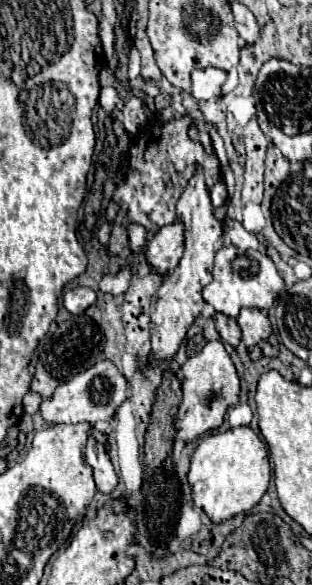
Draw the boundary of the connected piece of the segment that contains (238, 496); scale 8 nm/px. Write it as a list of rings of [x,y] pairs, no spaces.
[[[236,427],[204,437],[192,455],[188,483],[192,487],[194,505],[200,507],[210,521],[228,521],[238,513],[250,511],[266,493],[270,483],[268,449],[250,427]]]

